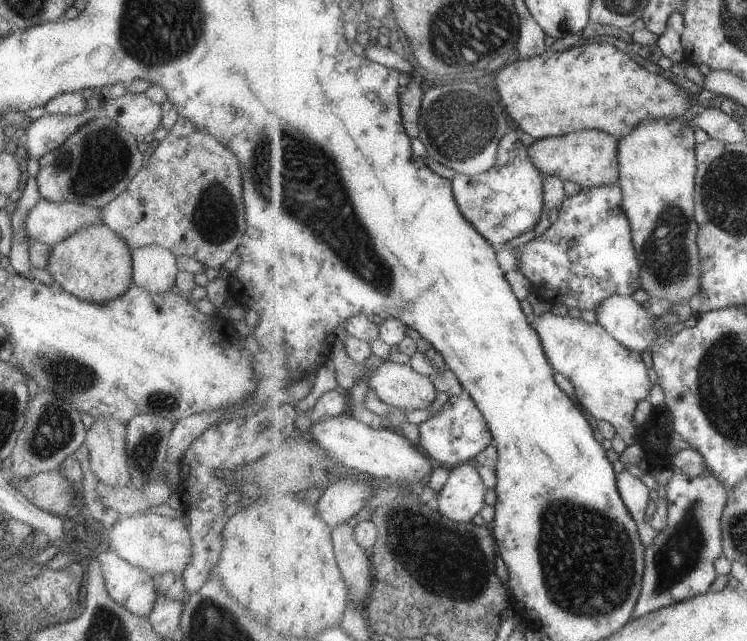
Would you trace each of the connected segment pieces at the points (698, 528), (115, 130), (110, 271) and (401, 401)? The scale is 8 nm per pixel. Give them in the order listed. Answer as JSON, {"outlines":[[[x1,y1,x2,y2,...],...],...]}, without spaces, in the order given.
{"outlines":[[[676,472,666,488,670,520,658,533,654,544,646,549,647,571,634,620,708,593,718,580,716,560,725,554,723,514,729,503,730,490,720,478,710,472,697,477]],[[104,114,84,124,84,128,76,130,68,140,64,141,64,144,40,157,40,168,38,176,35,178,40,196,42,196,42,199,58,204,74,203,92,207,106,206,120,192,124,192,132,182,132,178,142,170,143,155,144,150,140,146,140,141,129,132,122,130,116,122,110,120]],[[106,223,82,228,70,238,53,244,47,271,54,276,59,288,91,303,114,300,133,285,131,250]],[[389,359,374,370,370,386,383,402,408,412,432,408,439,395,434,378]]]}

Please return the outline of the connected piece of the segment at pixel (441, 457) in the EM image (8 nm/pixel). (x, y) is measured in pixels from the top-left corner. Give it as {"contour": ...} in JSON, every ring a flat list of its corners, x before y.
{"contour":[[467,393,451,397,443,410,422,423,420,428,420,448,438,466,452,469,468,462,475,462,475,458,494,442,494,434,488,426,484,412,478,408,476,400]]}

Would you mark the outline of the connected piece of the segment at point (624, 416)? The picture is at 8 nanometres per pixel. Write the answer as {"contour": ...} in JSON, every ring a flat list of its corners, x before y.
{"contour":[[544,313,532,318,534,328,542,337,546,352,557,372,571,380,575,387,575,399,585,406,599,421,612,422,617,434,634,442,639,438,634,424,636,408,646,400,654,382,650,368,644,362,644,352,630,350,618,338,614,338,602,323,588,323,586,320,567,315]]}

